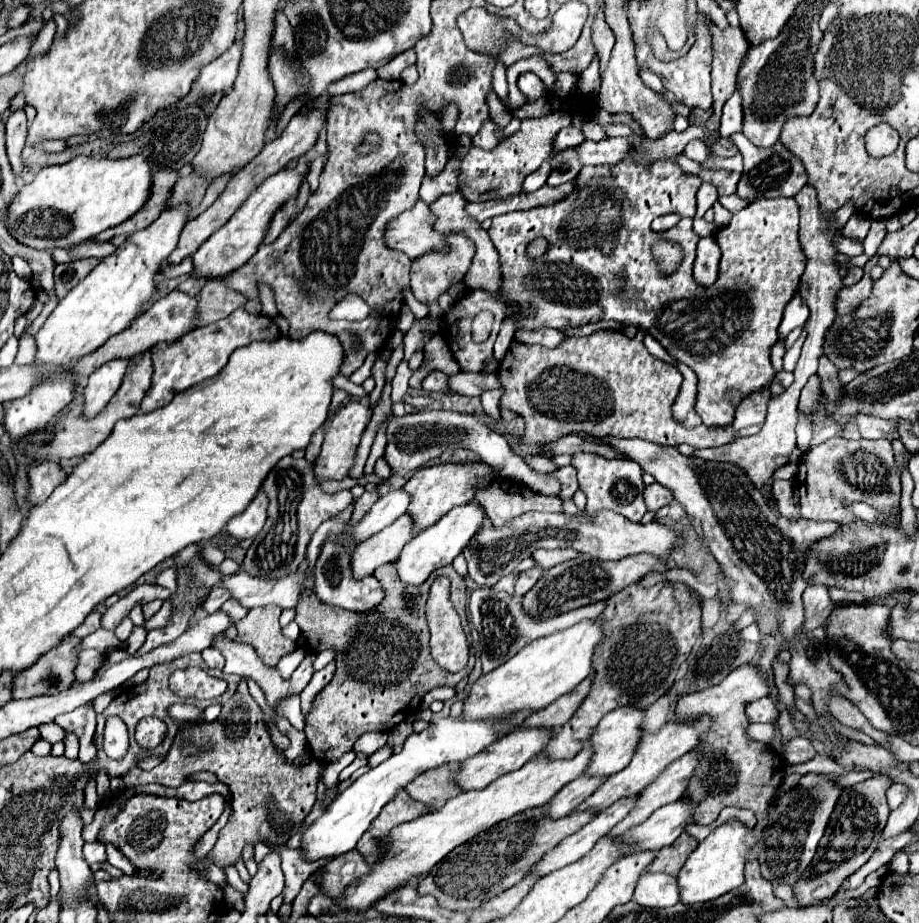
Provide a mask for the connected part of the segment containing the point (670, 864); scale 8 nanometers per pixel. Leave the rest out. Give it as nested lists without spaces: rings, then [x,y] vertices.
[[[687,833],[681,835],[681,839],[677,839],[671,847],[665,847],[665,849],[657,851],[655,863],[649,867],[649,871],[663,871],[663,873],[677,875],[681,871],[681,867],[685,865],[689,853],[695,851],[697,845],[699,843],[693,837],[689,837]]]

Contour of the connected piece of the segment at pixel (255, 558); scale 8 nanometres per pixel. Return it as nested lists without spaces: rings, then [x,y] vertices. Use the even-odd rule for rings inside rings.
[[[285,457],[277,463],[277,467],[273,467],[273,471],[263,481],[263,491],[269,497],[269,517],[241,563],[241,571],[261,579],[279,579],[295,573],[305,561],[307,545],[317,527],[323,521],[337,517],[353,503],[349,491],[339,491],[335,495],[323,493],[313,477],[313,465],[305,459],[295,461],[293,457]]]

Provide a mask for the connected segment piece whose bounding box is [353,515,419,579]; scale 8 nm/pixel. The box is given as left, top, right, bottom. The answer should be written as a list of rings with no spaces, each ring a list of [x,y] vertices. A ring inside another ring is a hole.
[[[401,515],[395,523],[373,535],[369,541],[359,543],[357,551],[353,551],[353,575],[363,579],[371,575],[377,567],[395,561],[403,547],[417,535],[415,523],[411,515]]]

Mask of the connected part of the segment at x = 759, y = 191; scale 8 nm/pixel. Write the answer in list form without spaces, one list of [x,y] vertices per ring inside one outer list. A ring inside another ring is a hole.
[[[733,133],[729,137],[743,155],[743,173],[737,185],[737,195],[749,203],[757,199],[777,199],[777,197],[795,197],[803,185],[807,185],[807,171],[803,169],[803,161],[791,153],[781,141],[773,147],[755,147],[743,133]]]

